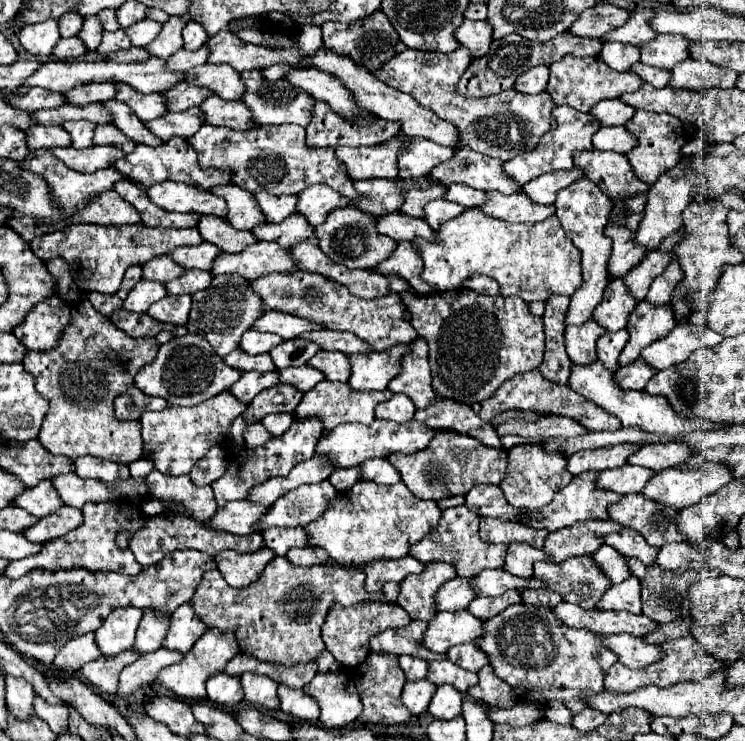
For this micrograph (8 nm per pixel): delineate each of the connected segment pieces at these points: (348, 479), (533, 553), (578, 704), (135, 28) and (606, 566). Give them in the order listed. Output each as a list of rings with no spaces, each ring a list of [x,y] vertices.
[[[353,466],[347,470],[335,470],[329,476],[329,480],[331,480],[331,484],[335,484],[335,488],[339,488],[339,492],[345,492],[347,488],[351,488],[355,482],[361,480],[361,468]]]
[[[509,544],[509,552],[507,552],[507,560],[505,560],[505,570],[521,576],[521,578],[531,578],[533,576],[533,564],[537,560],[545,560],[551,562],[551,556],[547,556],[543,550],[533,548],[529,544]]]
[[[527,604],[509,606],[495,618],[489,618],[485,622],[485,634],[475,646],[487,652],[495,674],[505,680],[517,696],[527,696],[527,700],[543,706],[559,700],[573,714],[589,706],[589,692],[603,690],[607,670],[619,660],[603,646],[601,634],[587,628],[571,628],[557,620],[551,608]]]
[[[139,20],[133,26],[125,28],[125,34],[129,36],[133,46],[147,46],[151,40],[155,40],[155,36],[159,34],[161,24],[155,24],[153,20]]]
[[[603,544],[595,554],[593,554],[593,560],[603,568],[603,572],[611,578],[613,584],[619,584],[623,582],[625,578],[631,576],[629,572],[629,566],[627,566],[627,558],[621,556],[615,548]]]

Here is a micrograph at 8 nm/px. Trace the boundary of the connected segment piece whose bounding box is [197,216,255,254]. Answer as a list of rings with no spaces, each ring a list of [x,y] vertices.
[[[201,216],[199,232],[203,240],[219,246],[225,252],[243,252],[247,246],[255,244],[255,236],[251,232],[241,232],[233,228],[227,220],[219,220],[217,216]]]

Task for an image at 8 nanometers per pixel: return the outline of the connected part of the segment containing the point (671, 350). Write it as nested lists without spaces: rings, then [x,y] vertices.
[[[679,322],[665,338],[643,348],[641,358],[657,370],[685,362],[691,352],[703,346],[719,344],[721,336],[707,326],[695,326],[691,322]]]

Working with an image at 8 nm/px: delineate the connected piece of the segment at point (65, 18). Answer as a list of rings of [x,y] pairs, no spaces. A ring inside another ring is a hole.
[[[67,12],[57,20],[57,24],[59,24],[59,34],[63,38],[69,38],[79,32],[79,28],[83,24],[83,16],[79,16],[77,12]]]

